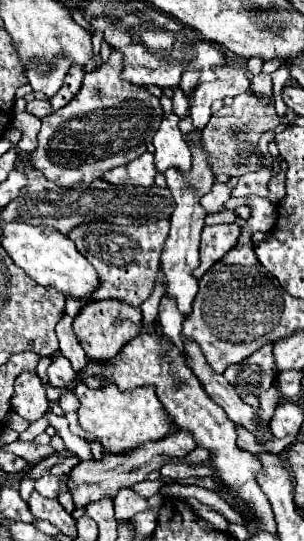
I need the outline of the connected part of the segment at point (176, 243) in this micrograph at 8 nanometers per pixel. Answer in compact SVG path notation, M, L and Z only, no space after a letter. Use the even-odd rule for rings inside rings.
M201 137L189 141L191 155L193 155L193 169L189 173L177 173L177 169L167 169L165 179L167 187L173 193L173 199L177 203L173 215L171 215L171 233L165 241L163 253L161 253L161 267L167 277L167 295L175 297L179 311L183 315L191 313L191 303L197 295L197 279L193 277L193 269L199 265L199 243L201 243L201 231L205 227L205 209L201 207L199 199L209 193L209 189L215 183L215 175L209 165L209 157L205 157Z

